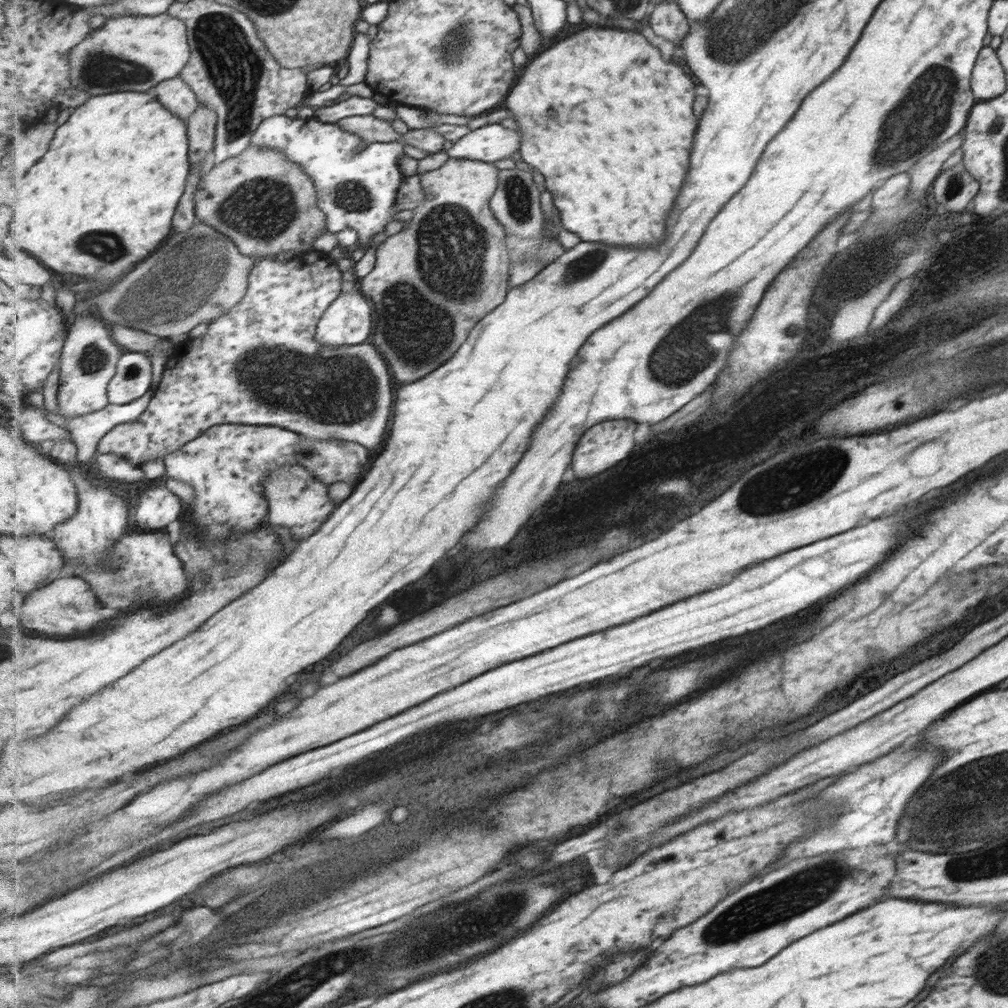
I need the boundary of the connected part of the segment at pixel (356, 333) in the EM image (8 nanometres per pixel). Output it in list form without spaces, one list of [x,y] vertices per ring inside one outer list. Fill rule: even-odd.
[[[357,289],[342,292],[323,314],[316,341],[328,347],[354,347],[369,342],[373,332],[371,303]]]

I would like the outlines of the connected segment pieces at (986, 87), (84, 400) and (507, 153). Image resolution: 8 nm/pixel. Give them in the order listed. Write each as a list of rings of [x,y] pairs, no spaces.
[[[983,48],[970,76],[970,89],[980,101],[989,101],[1006,89],[1005,74],[991,48]]]
[[[79,316],[69,330],[59,364],[58,399],[61,414],[76,417],[102,411],[110,403],[110,382],[116,375],[119,359],[125,352],[127,350],[114,341],[113,332],[105,322]]]
[[[499,123],[486,124],[457,139],[446,154],[453,158],[493,163],[511,158],[520,150],[521,139],[519,130],[505,128]]]

